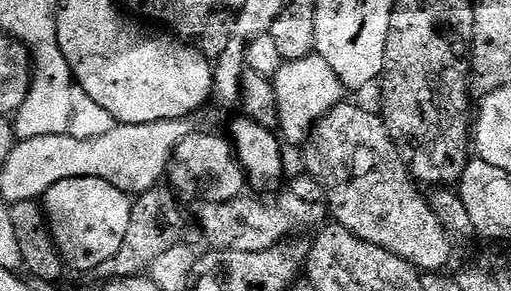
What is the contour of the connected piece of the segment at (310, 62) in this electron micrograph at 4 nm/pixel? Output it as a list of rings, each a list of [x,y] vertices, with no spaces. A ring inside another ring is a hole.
[[[317,54],[301,57],[301,61],[284,62],[282,69],[273,77],[273,82],[279,113],[278,134],[284,144],[292,143],[296,149],[306,144],[307,138],[311,136],[311,128],[345,99],[343,82]]]

